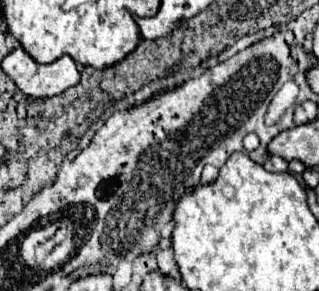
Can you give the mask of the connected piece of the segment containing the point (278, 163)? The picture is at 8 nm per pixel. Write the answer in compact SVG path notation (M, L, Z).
M271 155L265 165L263 165L267 171L289 171L289 163L283 159L283 157L277 157L277 155Z

